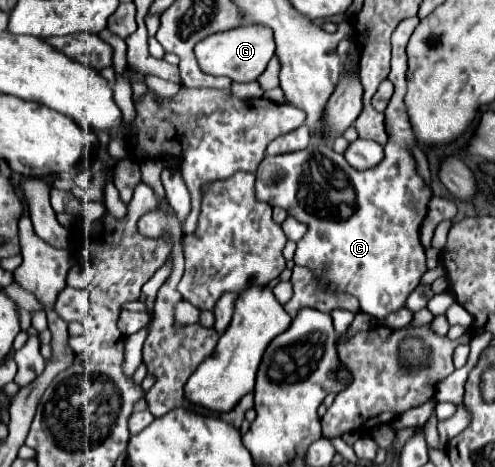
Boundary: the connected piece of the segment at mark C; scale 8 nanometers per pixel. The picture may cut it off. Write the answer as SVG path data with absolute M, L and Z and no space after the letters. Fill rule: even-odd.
M419 17L405 19L391 35L393 59L389 79L395 83L395 93L385 109L385 131L389 135L385 159L375 169L357 171L343 155L319 143L295 153L267 155L257 169L255 183L255 197L259 201L271 207L279 205L307 225L305 237L297 243L295 263L313 269L323 285L357 297L361 309L379 323L387 313L405 305L427 271L419 229L433 193L417 173L411 153L415 135L403 105L407 93L405 47L419 21Z

